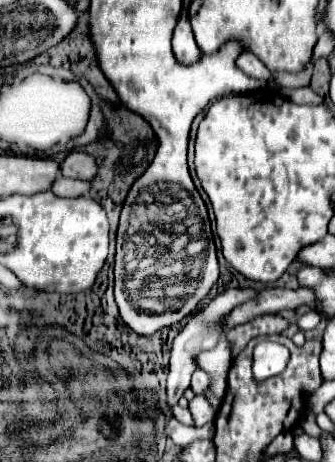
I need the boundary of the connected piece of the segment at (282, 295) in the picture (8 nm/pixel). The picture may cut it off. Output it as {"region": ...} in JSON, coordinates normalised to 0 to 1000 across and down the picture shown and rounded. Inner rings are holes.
{"region":[[[797,623],[779,628],[773,641],[761,649],[743,649],[719,662],[707,662],[707,671],[696,671],[696,680],[672,693],[672,710],[690,714],[696,706],[731,701],[737,693],[755,693],[779,680],[830,680],[863,695],[863,710],[848,723],[863,732],[893,714],[884,701],[887,686],[881,682],[854,680],[904,680],[922,673],[940,654],[940,632],[928,623],[887,623],[887,628],[857,628],[857,623]],[[857,667],[887,667],[881,671],[857,671]],[[842,671],[842,673],[839,673]]]}

